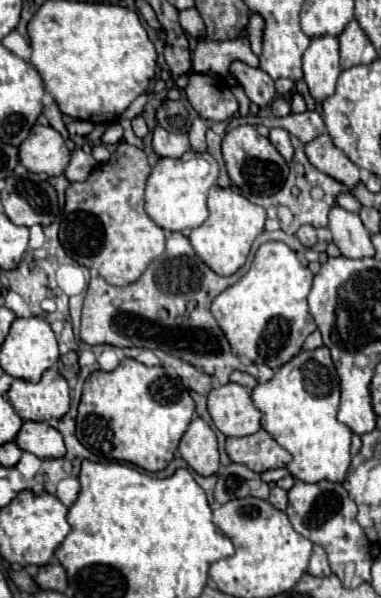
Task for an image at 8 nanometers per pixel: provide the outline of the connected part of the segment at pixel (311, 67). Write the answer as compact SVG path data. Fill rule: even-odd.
M320 35L310 41L302 57L304 81L314 99L326 99L336 89L336 79L342 71L338 63L338 39Z

